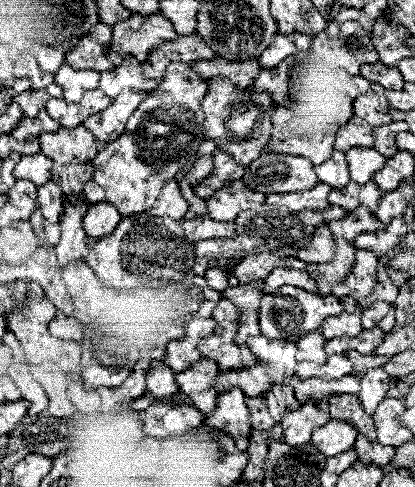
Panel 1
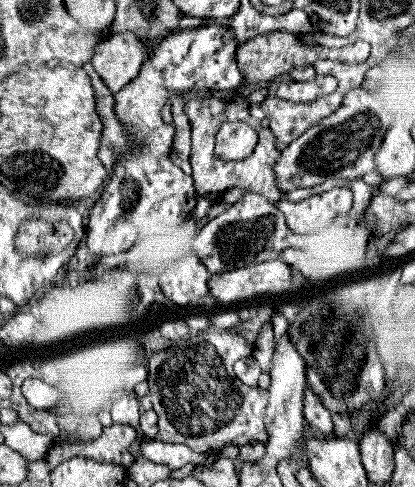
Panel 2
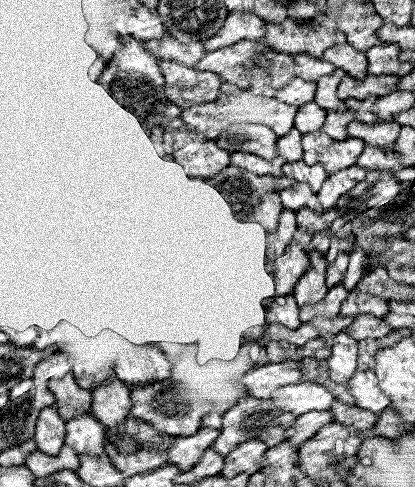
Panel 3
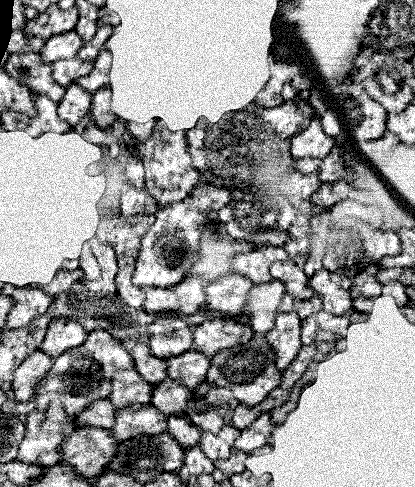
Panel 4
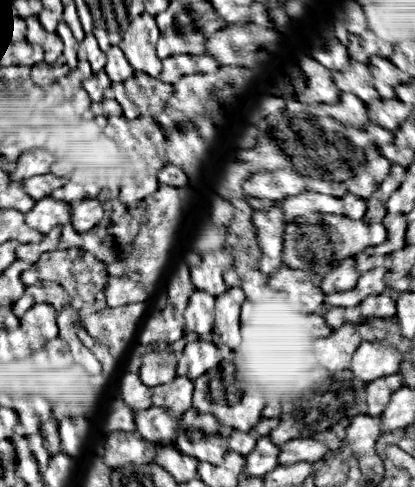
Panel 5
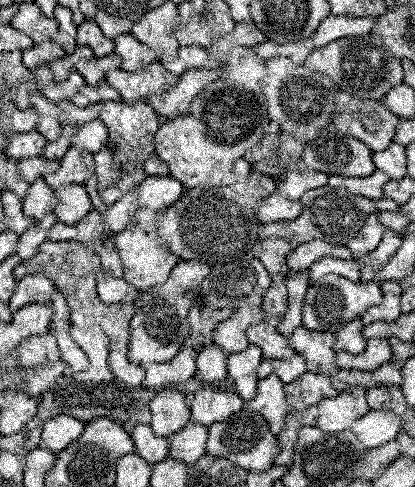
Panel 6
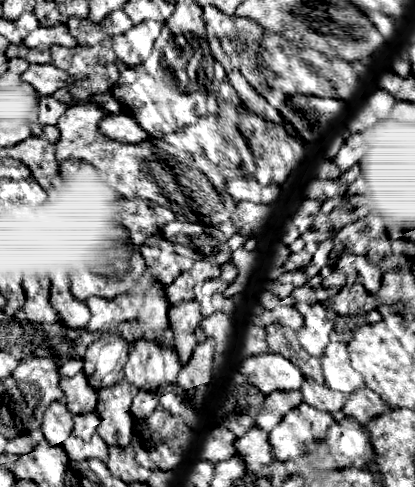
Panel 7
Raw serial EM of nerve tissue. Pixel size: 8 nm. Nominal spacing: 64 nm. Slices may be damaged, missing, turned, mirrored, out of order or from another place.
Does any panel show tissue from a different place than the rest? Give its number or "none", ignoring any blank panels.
2

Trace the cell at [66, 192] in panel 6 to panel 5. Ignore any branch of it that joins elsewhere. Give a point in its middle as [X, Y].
[87, 214]

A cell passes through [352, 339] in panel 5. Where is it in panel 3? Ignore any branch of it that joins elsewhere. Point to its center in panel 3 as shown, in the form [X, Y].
[262, 382]

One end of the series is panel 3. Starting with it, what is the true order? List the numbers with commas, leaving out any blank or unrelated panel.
3, 7, 1, 6, 4, 5

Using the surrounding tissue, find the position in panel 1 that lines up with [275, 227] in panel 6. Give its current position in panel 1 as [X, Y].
[213, 246]

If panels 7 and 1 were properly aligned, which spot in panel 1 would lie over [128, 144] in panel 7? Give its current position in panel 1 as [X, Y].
[112, 232]

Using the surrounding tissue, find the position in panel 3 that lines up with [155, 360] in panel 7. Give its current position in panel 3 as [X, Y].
[142, 358]

